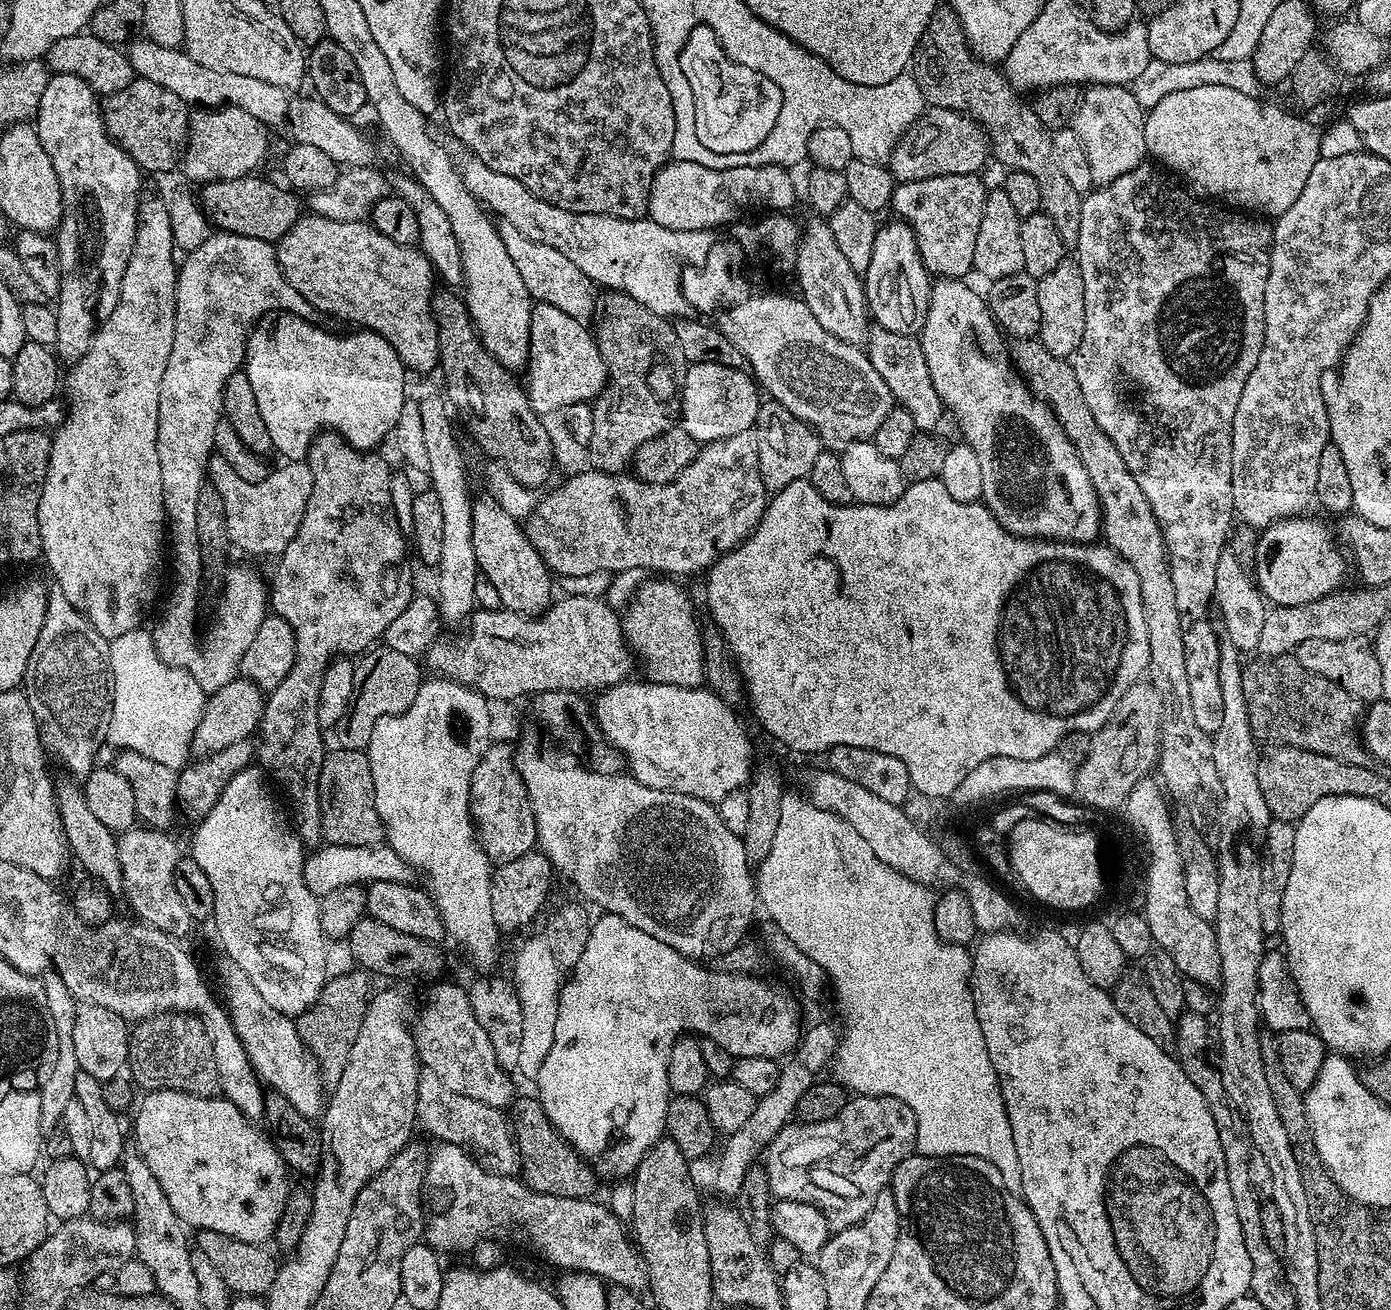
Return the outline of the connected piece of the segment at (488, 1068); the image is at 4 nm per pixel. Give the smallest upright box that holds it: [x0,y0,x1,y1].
[414,984,512,1110]

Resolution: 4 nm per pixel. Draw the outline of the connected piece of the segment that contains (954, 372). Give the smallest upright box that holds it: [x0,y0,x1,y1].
[918,278,1102,544]

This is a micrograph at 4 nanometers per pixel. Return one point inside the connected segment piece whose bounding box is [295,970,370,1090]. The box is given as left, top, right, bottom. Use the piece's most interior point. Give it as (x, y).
(328, 1027)

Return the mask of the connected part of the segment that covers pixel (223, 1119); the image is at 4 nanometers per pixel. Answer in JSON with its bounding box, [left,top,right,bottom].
[134,1088,290,1246]

